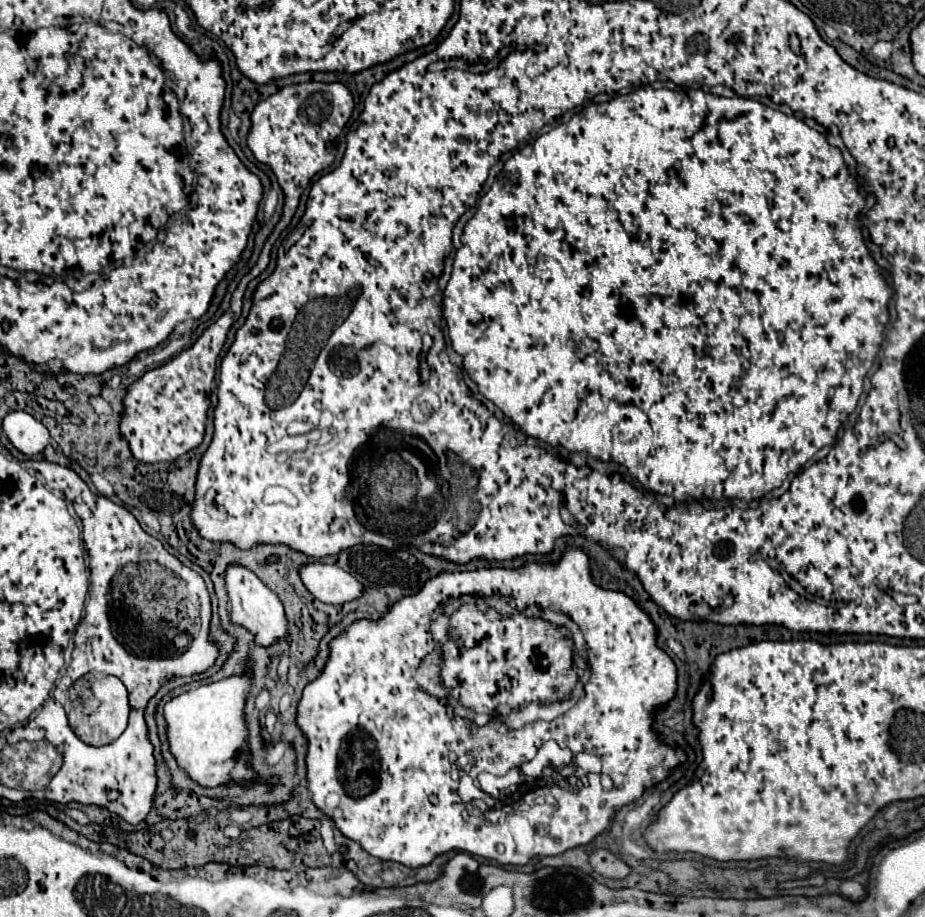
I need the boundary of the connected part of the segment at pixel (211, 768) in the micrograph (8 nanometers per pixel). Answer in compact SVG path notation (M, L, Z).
M249 674L233 676L221 682L199 686L165 704L171 752L179 766L201 786L217 786L223 782L253 780L255 774L247 766L247 728L243 722L245 694L249 690Z

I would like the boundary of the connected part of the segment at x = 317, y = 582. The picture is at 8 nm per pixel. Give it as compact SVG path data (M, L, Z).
M307 562L299 568L301 582L321 602L343 604L361 596L361 584L335 564Z

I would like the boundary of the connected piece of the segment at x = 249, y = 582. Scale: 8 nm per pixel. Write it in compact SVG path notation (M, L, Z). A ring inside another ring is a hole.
M229 564L225 572L225 582L227 582L227 594L229 594L229 606L231 606L231 620L235 624L245 626L249 632L253 632L257 644L269 646L277 638L283 638L287 634L283 604L279 596L269 586L265 586L257 574L253 574L249 568L241 564Z

